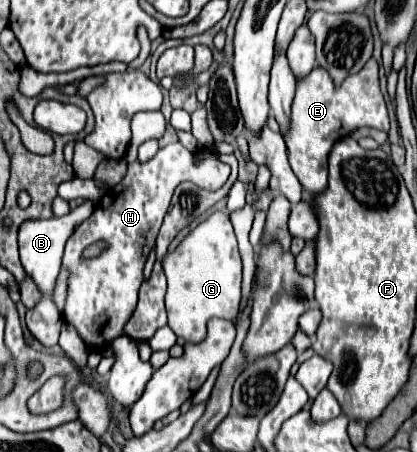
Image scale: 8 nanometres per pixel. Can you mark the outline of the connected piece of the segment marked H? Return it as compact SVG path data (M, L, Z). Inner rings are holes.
M170 143L148 163L130 163L126 177L106 191L94 213L70 235L62 259L62 267L70 271L64 319L78 329L88 347L102 349L122 335L122 327L136 307L138 289L144 281L144 263L154 247L176 185L192 181L206 191L216 191L226 183L230 167L218 159L216 151L204 149L198 165L194 159L196 153L188 151L182 143ZM96 241L106 241L108 249L96 259L84 261L82 251Z

